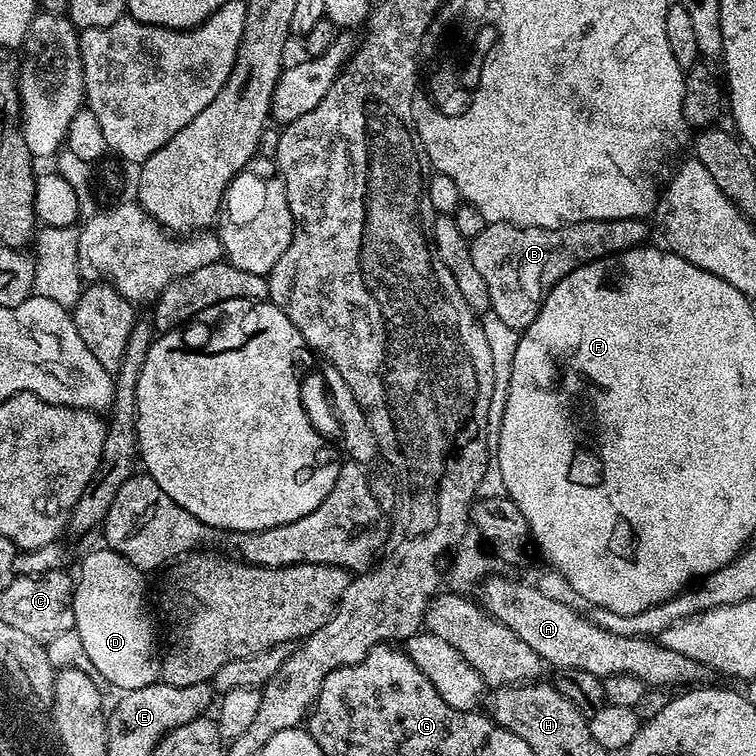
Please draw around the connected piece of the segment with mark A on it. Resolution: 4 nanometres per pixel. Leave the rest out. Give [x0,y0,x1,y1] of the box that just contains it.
[479,574,710,690]

